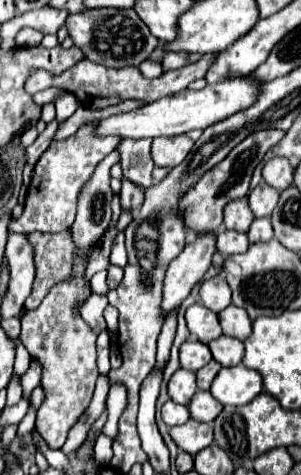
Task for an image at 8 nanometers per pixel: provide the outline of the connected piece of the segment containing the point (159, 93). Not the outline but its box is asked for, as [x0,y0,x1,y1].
[25,53,217,109]

